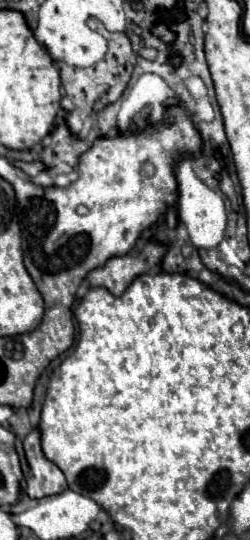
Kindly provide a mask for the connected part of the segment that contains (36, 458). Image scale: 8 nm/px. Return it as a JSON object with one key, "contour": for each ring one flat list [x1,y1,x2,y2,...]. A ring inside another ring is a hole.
{"contour":[[39,430,27,434,27,438,23,440,23,450,29,464,29,474,27,474,29,498,45,498,67,490,63,472,53,462,49,462,41,452]]}

